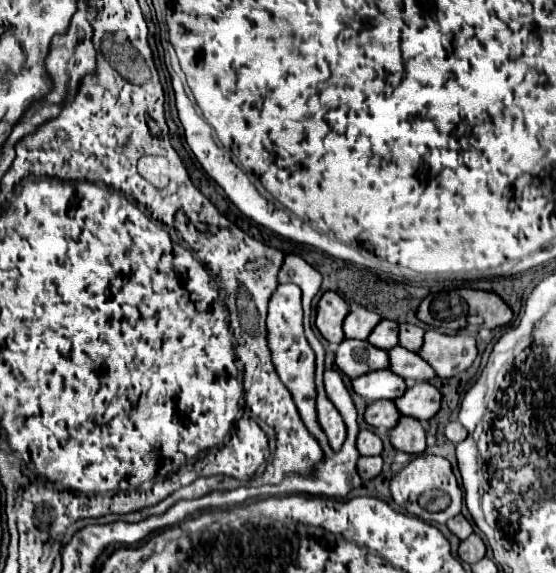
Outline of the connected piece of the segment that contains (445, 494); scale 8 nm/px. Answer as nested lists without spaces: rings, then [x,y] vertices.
[[[421,454],[413,458],[399,474],[395,474],[391,478],[391,494],[393,500],[409,514],[415,514],[427,522],[437,522],[437,524],[445,524],[447,520],[457,516],[463,504],[463,492],[457,484],[449,460],[433,454]]]

